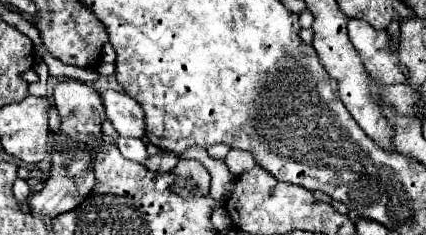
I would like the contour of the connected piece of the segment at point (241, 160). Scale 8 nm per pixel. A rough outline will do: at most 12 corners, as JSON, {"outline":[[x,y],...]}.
{"outline":[[231,149],[225,163],[233,175],[257,165],[253,153]]}

